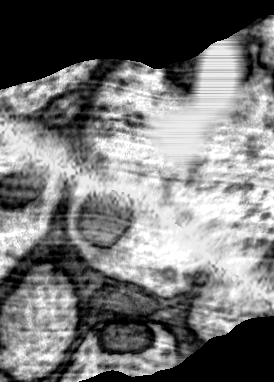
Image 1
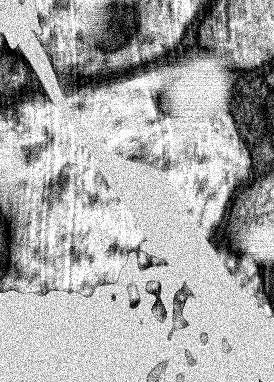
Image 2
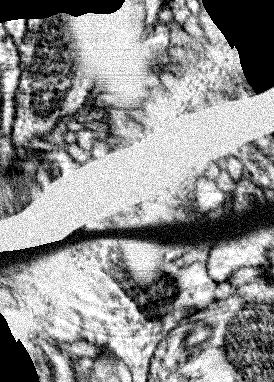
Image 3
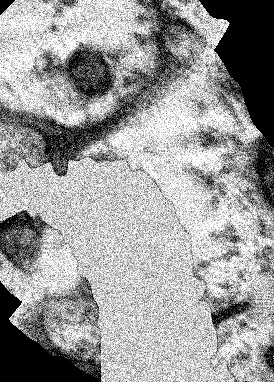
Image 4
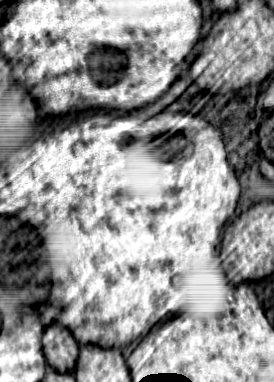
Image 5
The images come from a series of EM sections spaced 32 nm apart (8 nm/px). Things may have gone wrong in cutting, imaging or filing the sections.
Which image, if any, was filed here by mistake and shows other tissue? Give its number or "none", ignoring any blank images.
3

